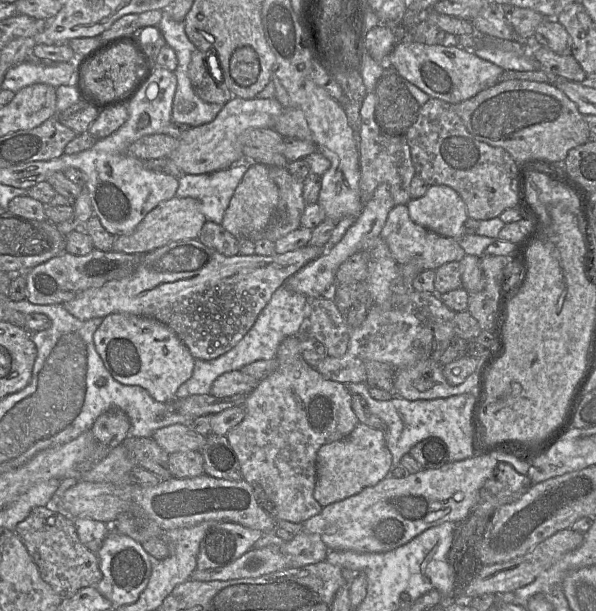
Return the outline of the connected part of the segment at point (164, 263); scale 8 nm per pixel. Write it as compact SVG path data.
M197 238L175 241L142 254L141 261L131 274L106 282L100 287L89 288L62 305L70 314L82 321L104 318L113 313L155 319L168 326L179 337L193 358L212 360L231 350L244 337L273 293L285 284L288 278L325 251L325 246L306 245L272 256L238 254L227 257L206 247Z

